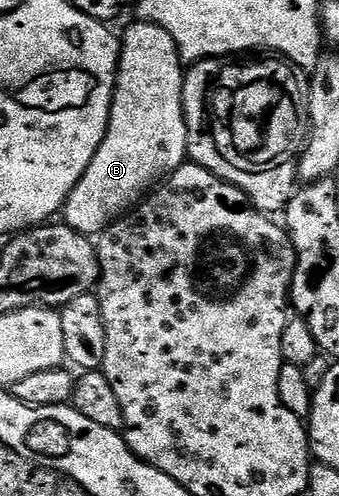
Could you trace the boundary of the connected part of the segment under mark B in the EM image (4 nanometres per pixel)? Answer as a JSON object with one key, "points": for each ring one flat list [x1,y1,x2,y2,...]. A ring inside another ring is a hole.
{"points":[[136,22,120,37,121,60,117,63,117,85,113,91,113,105,109,128,103,142,91,158,91,166,71,190,63,209,64,223,84,236,96,237,104,228,120,220,126,212,141,203,176,168,186,163,188,150,187,122,184,120,183,88,185,72,175,38,158,24]]}

